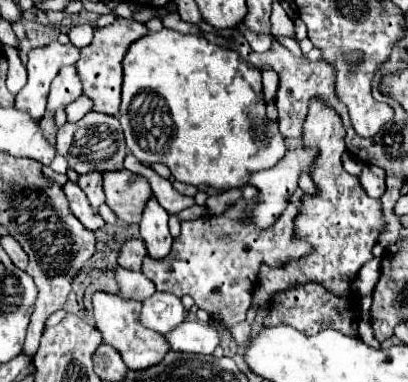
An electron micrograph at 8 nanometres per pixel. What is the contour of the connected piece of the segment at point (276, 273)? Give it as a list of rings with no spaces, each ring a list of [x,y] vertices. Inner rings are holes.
[[[313,100],[309,106],[307,120],[303,124],[303,142],[309,148],[317,148],[317,156],[311,168],[311,180],[315,184],[315,194],[303,194],[299,204],[299,214],[295,216],[293,228],[295,238],[311,244],[311,254],[303,258],[291,258],[281,266],[259,268],[257,286],[253,290],[251,306],[259,310],[261,306],[271,306],[273,294],[279,290],[289,290],[291,286],[317,282],[339,296],[349,296],[351,282],[355,280],[359,268],[373,260],[373,246],[379,242],[379,234],[385,230],[385,218],[381,200],[369,198],[363,190],[359,178],[351,176],[343,164],[341,156],[345,152],[345,130],[341,118],[335,110]]]

